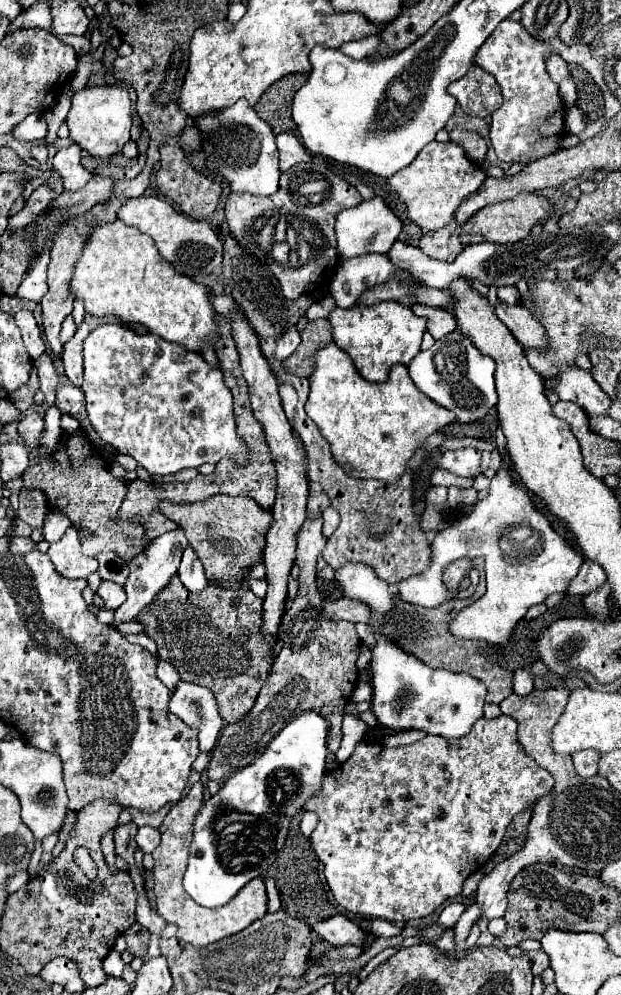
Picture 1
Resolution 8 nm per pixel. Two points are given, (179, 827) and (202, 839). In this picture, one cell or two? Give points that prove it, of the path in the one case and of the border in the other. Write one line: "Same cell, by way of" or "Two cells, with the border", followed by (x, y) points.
Two cells, with the border (204, 801), (199, 814), (193, 821), (191, 830), (192, 836), (188, 861), (182, 880), (186, 891)

